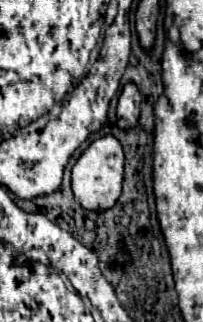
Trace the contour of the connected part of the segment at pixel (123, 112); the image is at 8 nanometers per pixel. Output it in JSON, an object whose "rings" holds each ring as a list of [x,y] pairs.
{"rings":[[[134,82],[124,84],[122,94],[118,98],[118,108],[116,108],[118,128],[130,130],[132,126],[136,126],[138,116],[140,116],[140,102],[142,102],[142,96],[140,96],[136,84]]]}

